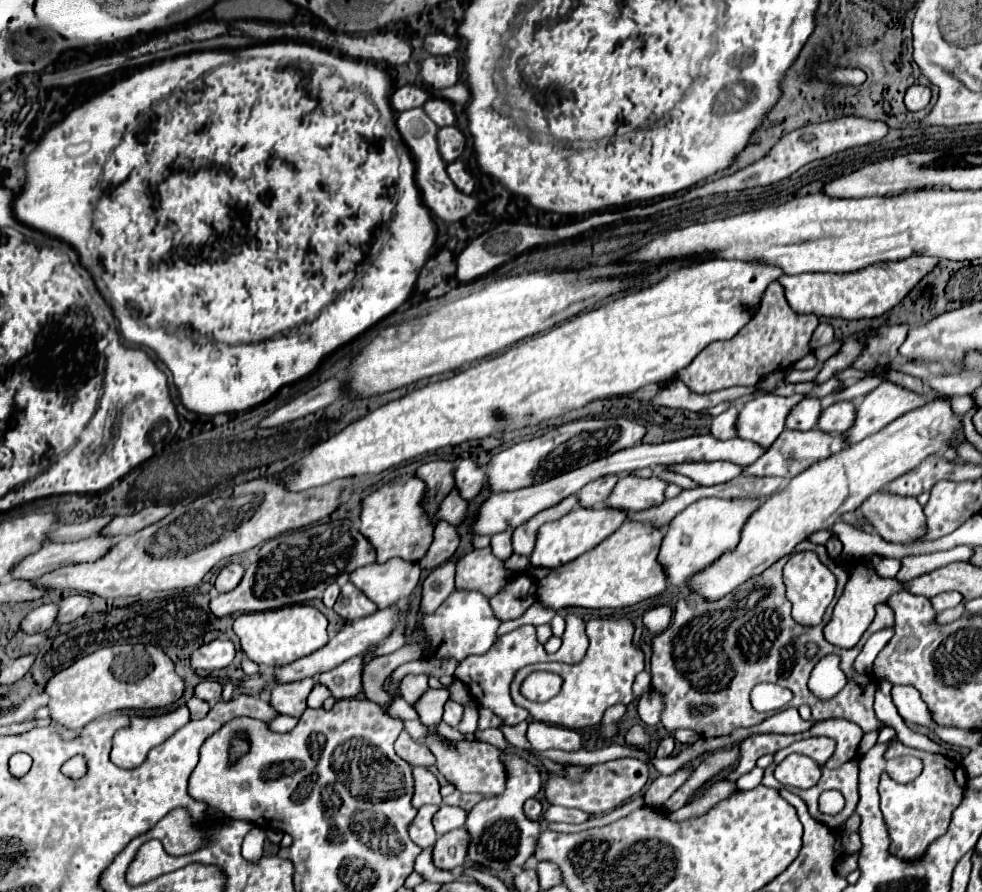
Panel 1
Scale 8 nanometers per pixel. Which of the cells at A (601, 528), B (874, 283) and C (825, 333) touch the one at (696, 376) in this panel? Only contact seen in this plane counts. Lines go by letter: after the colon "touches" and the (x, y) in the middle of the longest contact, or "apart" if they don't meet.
A: apart
B: touches (789, 304)
C: touches (811, 337)

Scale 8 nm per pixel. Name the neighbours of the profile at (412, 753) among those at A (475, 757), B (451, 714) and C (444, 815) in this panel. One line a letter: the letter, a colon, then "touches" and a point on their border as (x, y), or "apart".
A: touches (428, 750)
B: apart
C: apart

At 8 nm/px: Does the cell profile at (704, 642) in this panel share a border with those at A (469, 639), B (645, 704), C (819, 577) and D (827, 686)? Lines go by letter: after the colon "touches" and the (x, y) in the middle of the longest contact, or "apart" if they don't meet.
A: apart
B: touches (662, 700)
C: touches (790, 603)
D: touches (840, 668)

